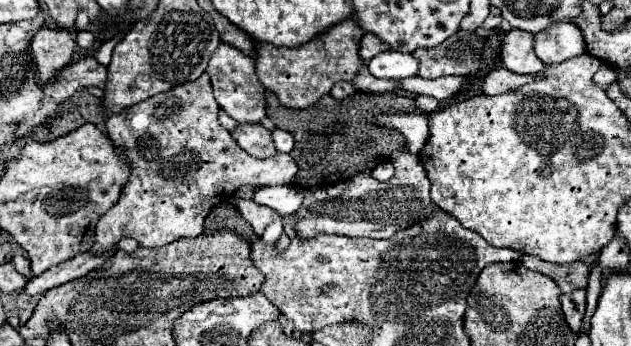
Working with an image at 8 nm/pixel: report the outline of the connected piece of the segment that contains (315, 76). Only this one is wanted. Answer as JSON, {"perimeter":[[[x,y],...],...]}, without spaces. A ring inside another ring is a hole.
{"perimeter":[[[345,20],[301,48],[275,48],[271,44],[257,42],[257,76],[263,82],[263,86],[279,98],[283,106],[313,106],[325,94],[329,94],[335,82],[353,80],[357,76],[357,72],[365,64],[361,62],[361,58],[357,58],[357,42],[361,42],[363,34],[365,32],[361,30],[361,26],[357,26],[355,20]]]}

